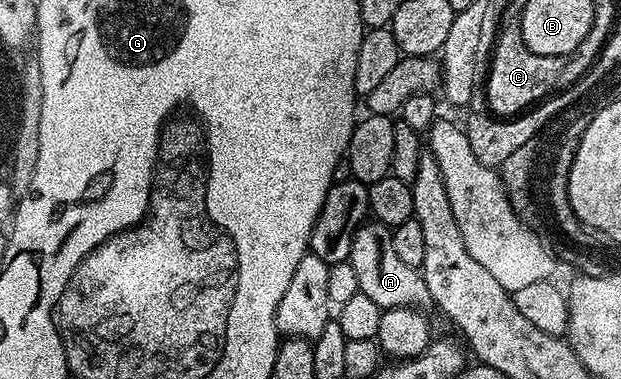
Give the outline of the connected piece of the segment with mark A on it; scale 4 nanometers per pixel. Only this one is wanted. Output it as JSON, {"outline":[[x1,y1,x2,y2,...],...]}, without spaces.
{"outline":[[363,222,352,238,352,250,348,263,356,270,356,278,360,281,358,291,368,294,376,306,387,308,413,308,431,303,428,286,424,282,421,271,405,264,396,255,392,247,392,229,386,224]]}

